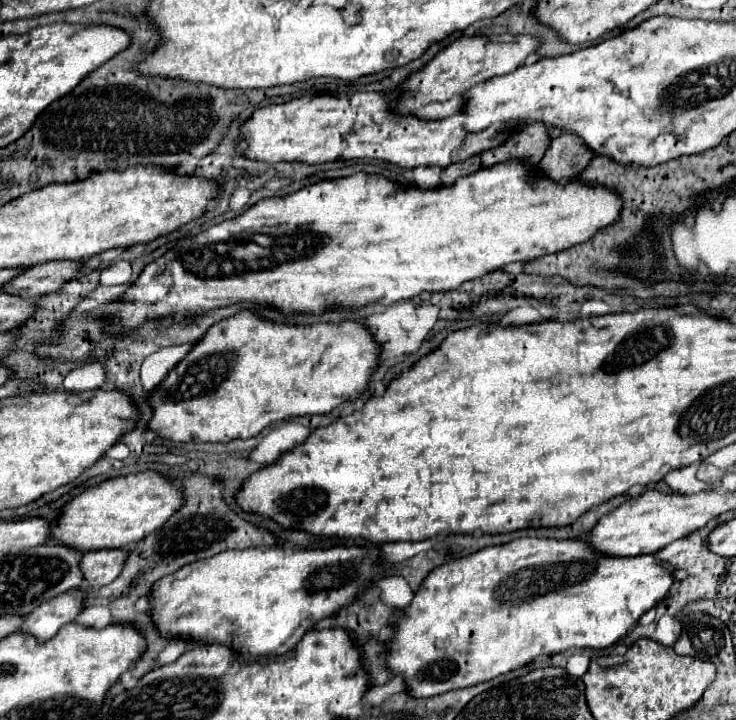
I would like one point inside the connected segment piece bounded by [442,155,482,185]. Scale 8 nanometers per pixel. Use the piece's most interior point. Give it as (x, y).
(457, 170)

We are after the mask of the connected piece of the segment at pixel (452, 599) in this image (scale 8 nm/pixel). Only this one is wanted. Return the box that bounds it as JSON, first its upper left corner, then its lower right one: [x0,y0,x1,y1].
[388,537,676,697]

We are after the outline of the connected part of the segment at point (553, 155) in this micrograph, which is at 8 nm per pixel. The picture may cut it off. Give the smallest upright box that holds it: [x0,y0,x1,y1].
[536,133,592,181]

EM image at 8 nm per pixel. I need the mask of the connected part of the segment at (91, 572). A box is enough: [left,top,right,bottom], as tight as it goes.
[80,549,128,587]

